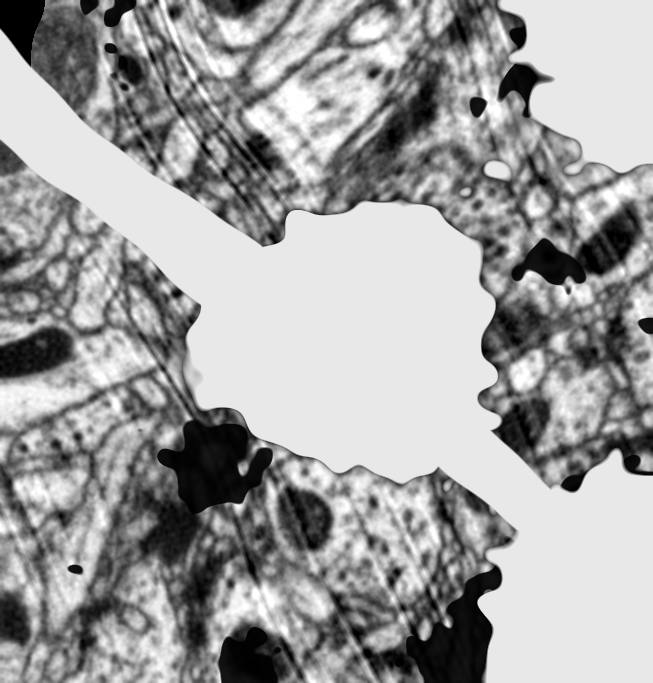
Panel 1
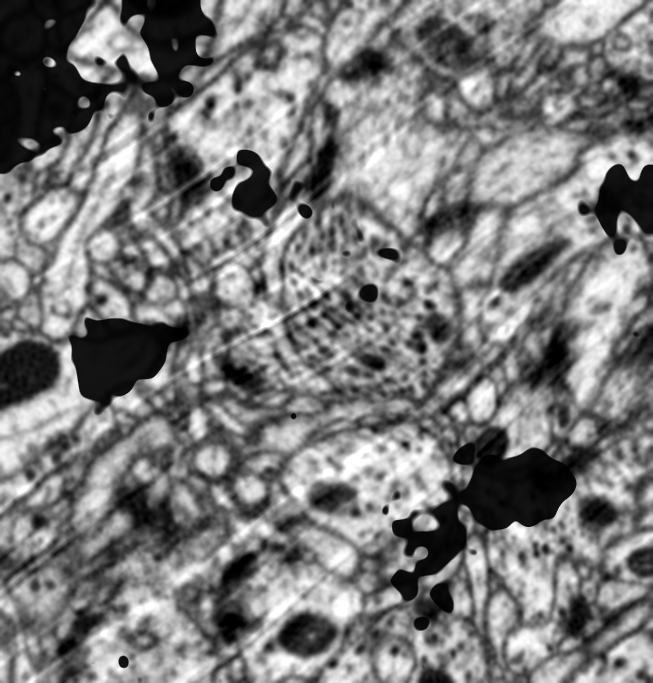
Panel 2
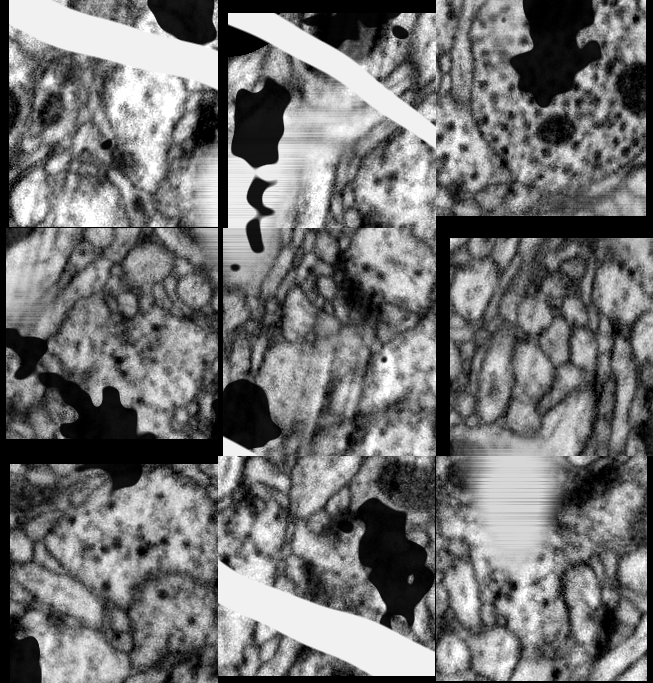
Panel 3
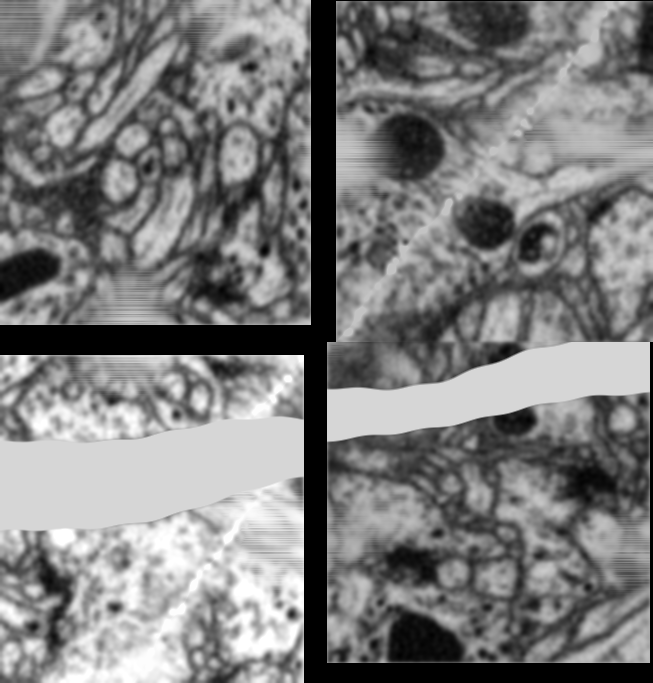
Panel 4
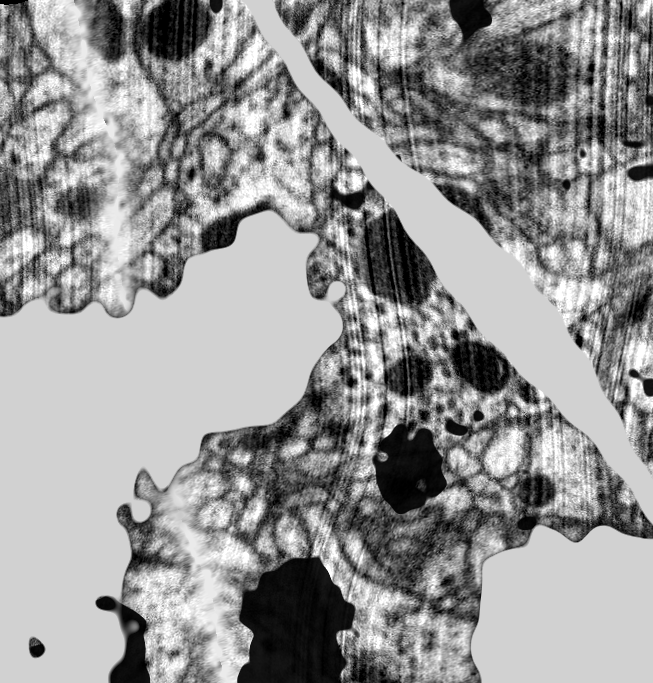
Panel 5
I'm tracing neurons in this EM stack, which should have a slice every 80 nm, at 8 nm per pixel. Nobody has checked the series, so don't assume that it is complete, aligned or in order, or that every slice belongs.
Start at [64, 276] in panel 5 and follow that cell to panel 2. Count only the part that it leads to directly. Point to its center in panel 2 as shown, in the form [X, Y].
[49, 216]

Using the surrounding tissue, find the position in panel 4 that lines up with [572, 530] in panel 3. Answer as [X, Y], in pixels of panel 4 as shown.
[610, 488]

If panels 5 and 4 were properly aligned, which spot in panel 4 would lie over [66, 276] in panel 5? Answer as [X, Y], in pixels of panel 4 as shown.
[52, 120]

